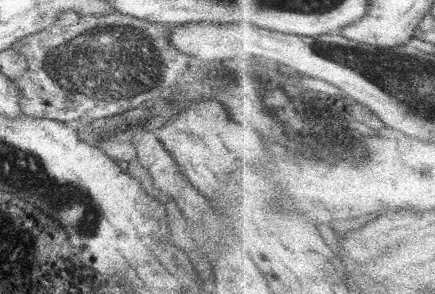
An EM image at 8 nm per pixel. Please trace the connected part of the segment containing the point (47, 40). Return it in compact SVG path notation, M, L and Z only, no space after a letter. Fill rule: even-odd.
M67 10L66 12L59 14L56 22L48 25L48 28L42 28L32 34L28 34L24 36L24 38L16 40L12 45L12 49L18 54L24 55L28 61L27 72L25 72L25 74L21 74L17 81L16 78L15 80L12 80L15 82L17 88L23 114L32 116L33 118L49 119L73 125L77 128L79 137L84 142L88 142L88 139L86 138L90 138L95 125L101 125L114 115L122 114L123 112L136 108L146 102L151 103L153 100L162 96L167 90L171 89L176 84L175 80L178 80L180 75L187 70L189 60L188 55L180 52L169 43L169 34L172 29L172 25L148 22L146 20L140 20L139 18L128 16L127 14L118 13L116 11L113 11L112 14L101 14L100 16L94 16L93 14L80 16L77 12L72 12L71 10Z

